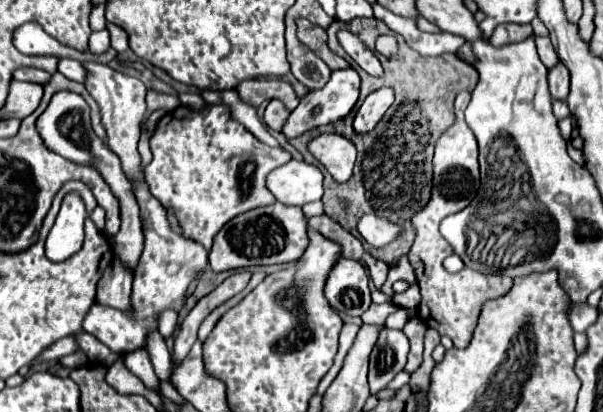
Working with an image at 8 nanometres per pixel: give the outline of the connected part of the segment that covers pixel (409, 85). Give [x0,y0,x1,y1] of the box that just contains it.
[321,17,479,265]

